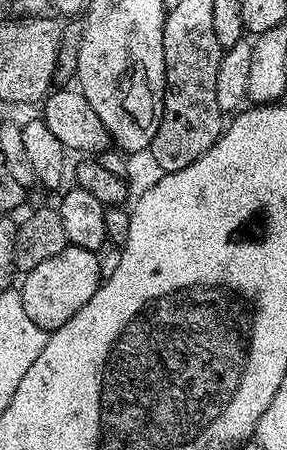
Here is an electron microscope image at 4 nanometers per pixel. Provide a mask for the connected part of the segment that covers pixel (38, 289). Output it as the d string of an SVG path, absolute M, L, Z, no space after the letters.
M68 247L59 250L55 258L47 258L47 262L35 266L35 270L24 273L22 284L19 284L19 291L23 298L23 310L27 310L27 318L35 322L35 326L52 330L63 326L87 302L91 302L91 294L100 288L103 283L103 272L101 276L101 264L98 253L82 248Z

